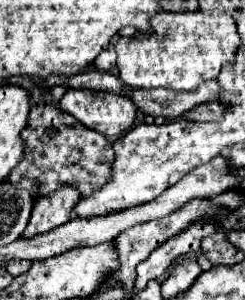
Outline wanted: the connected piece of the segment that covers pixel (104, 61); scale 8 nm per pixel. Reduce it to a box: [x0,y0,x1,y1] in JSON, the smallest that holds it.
[94,33,120,71]

